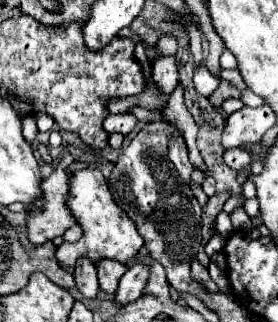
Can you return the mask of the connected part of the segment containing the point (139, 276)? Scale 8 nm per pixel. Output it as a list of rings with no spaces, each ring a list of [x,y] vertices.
[[[135,262],[131,264],[131,268],[125,272],[125,276],[121,278],[119,282],[119,290],[117,290],[117,296],[115,296],[115,302],[119,304],[129,304],[129,302],[135,302],[143,296],[143,290],[145,290],[145,284],[149,280],[149,264],[145,262]]]

